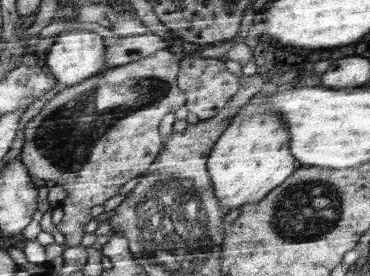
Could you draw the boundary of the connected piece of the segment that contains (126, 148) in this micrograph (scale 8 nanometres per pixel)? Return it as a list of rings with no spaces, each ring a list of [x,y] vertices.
[[[168,49],[160,50],[138,61],[110,68],[82,84],[61,89],[26,124],[21,158],[31,177],[55,181],[56,185],[68,192],[64,202],[59,205],[64,210],[64,216],[57,224],[57,229],[66,239],[67,247],[80,246],[84,237],[84,225],[93,219],[90,209],[104,205],[106,199],[114,197],[120,191],[120,187],[104,185],[124,185],[151,167],[156,155],[163,151],[160,149],[162,143],[156,141],[156,129],[164,115],[175,113],[187,103],[187,95],[176,83],[176,75],[179,75],[176,57]]]

